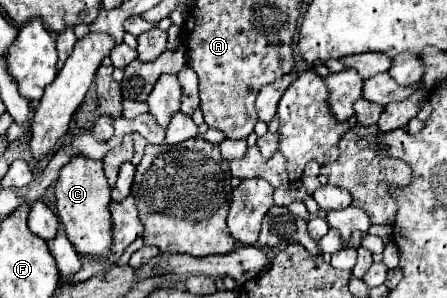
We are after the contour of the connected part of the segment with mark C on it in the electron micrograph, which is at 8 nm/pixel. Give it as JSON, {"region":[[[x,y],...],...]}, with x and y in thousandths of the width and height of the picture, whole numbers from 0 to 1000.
{"region":[[[183,520],[161,527],[152,554],[139,560],[125,607],[125,708],[157,815],[179,856],[206,869],[237,869],[251,849],[251,728],[246,728],[246,621],[233,594],[228,540],[206,540]]]}

